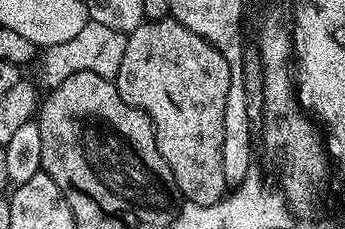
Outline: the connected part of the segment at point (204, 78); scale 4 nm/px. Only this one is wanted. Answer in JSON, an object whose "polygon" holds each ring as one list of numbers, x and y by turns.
{"polygon":[[172,16,159,22,145,21,140,28,136,28,127,37,124,60,120,60,120,72,116,79,116,85,120,96,124,96,124,100,128,100,128,104,137,106,152,120,154,135,156,136,156,148,160,148,160,156,164,156,164,160,168,160,168,168,172,168,172,176,176,180,179,195,186,202,191,202,197,206,214,205,225,198,228,187,224,180,222,152,224,152,224,104,228,104,228,63,224,60,224,56,220,56,220,52,216,52,216,48,212,48,212,44,208,44,208,40,196,36,196,32,184,28,184,24,180,24]]}

